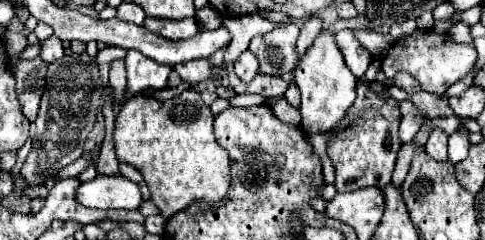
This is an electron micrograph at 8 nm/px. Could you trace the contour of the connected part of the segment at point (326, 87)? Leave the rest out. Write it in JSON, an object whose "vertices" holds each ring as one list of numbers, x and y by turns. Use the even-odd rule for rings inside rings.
{"vertices":[[326,30,320,32,316,42,300,58,300,62,294,70,294,80,302,94,300,116,302,116,302,128,306,132,316,132,316,134,330,132,330,128,336,128,340,124,340,120,346,116,348,108,354,104,358,78,348,70,348,66,344,64,344,58,340,56,340,50,334,42,334,36]]}

